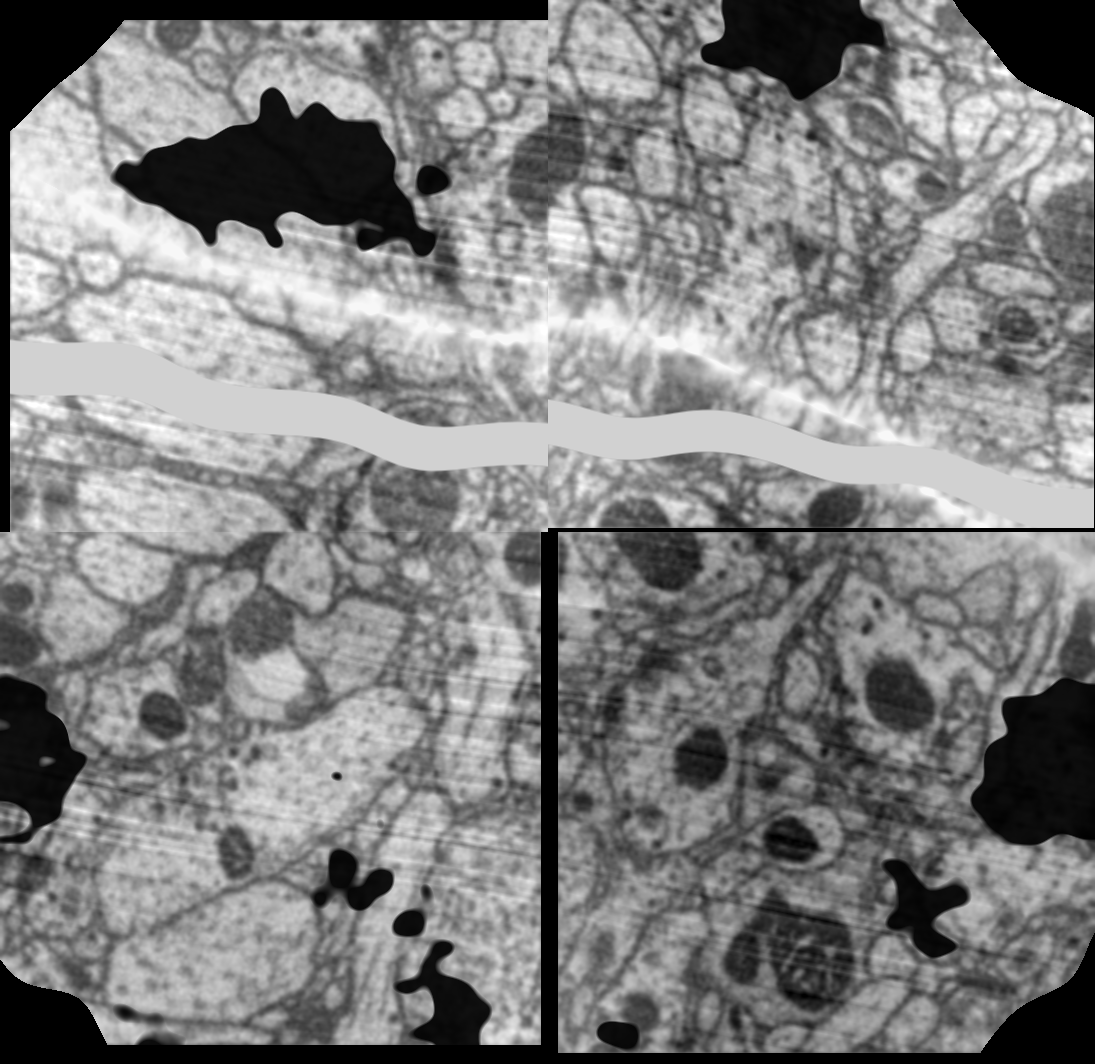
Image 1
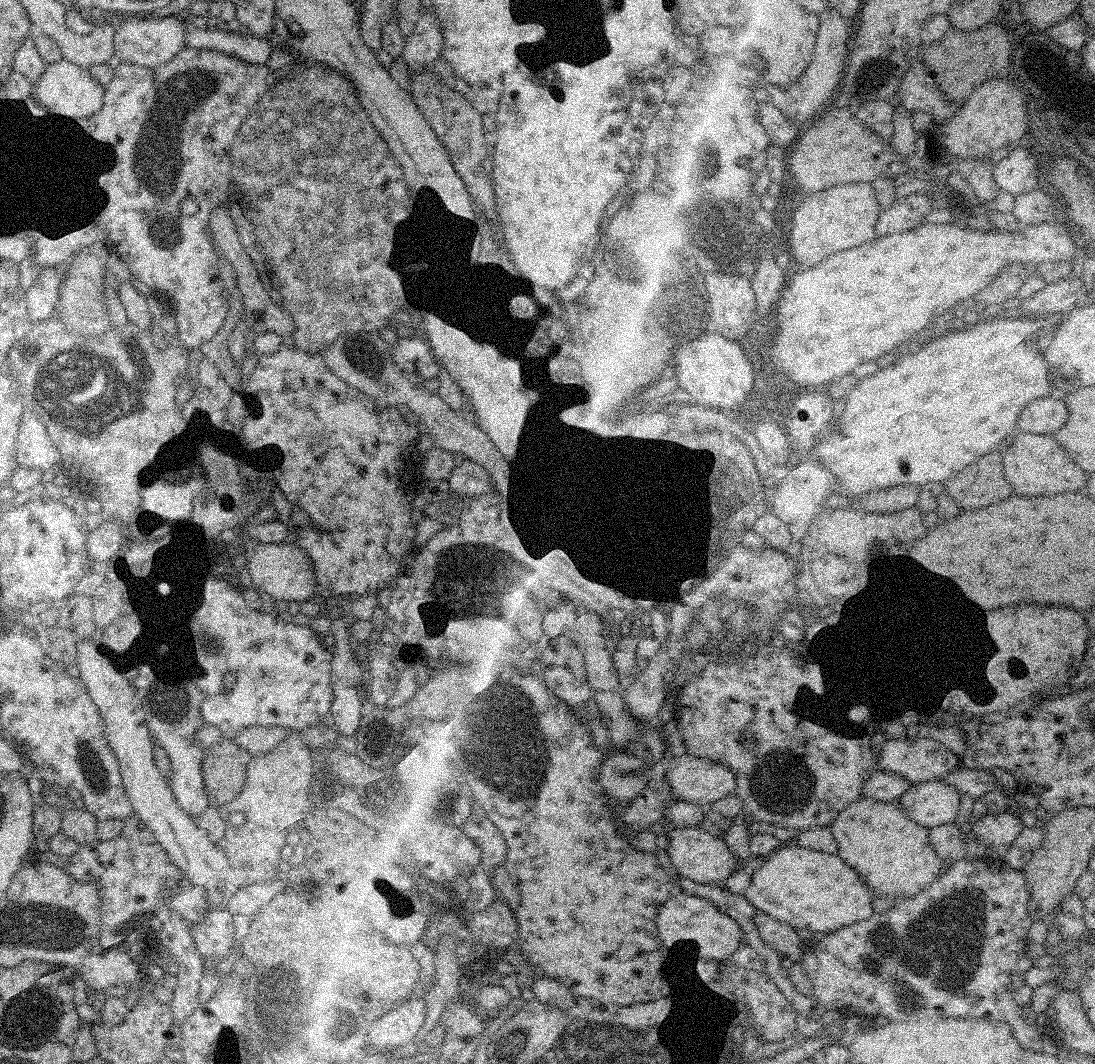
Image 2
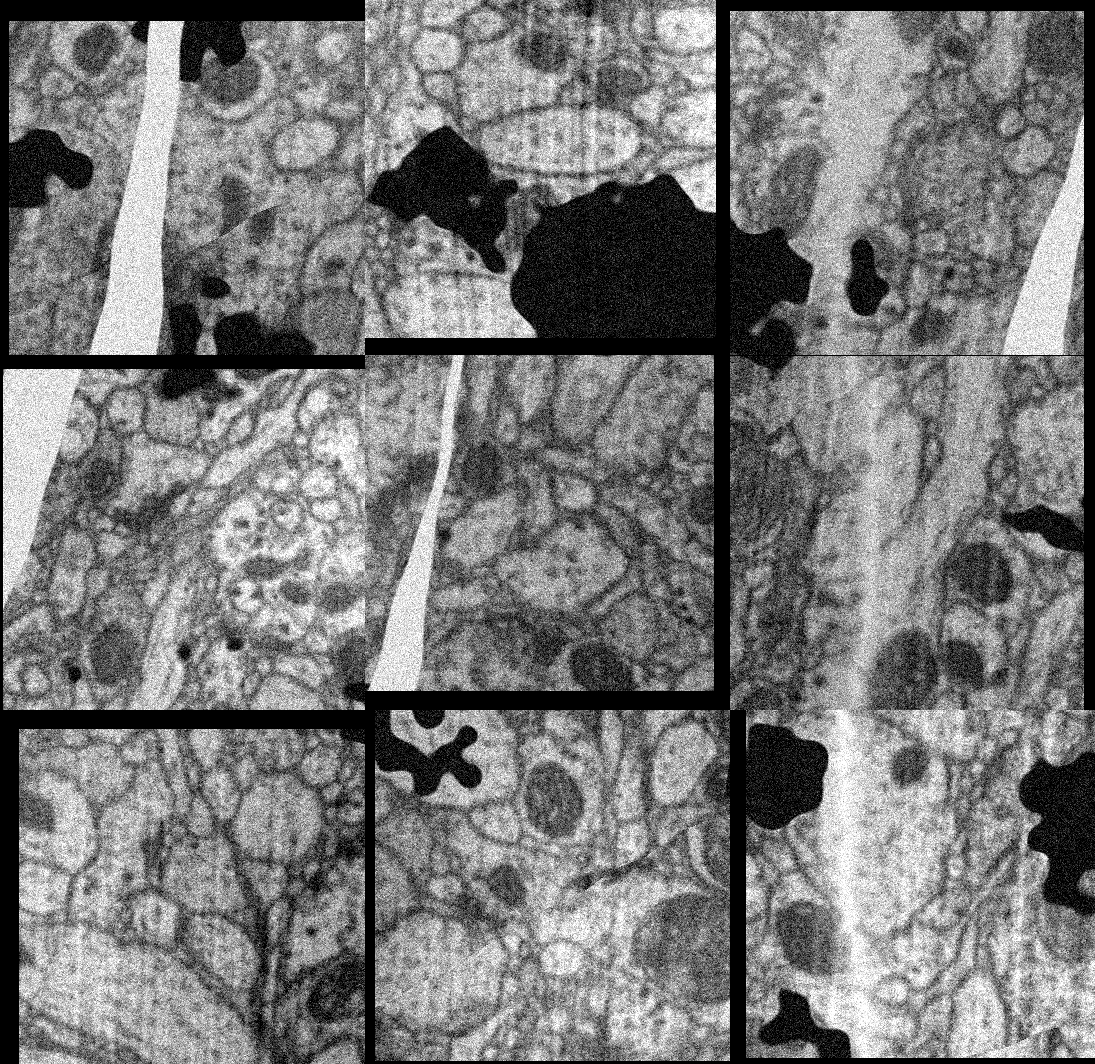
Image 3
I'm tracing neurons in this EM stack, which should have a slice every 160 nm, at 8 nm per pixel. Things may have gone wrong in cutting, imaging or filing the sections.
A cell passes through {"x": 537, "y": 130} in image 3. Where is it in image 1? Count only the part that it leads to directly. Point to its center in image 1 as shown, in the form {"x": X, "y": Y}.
{"x": 613, "y": 60}

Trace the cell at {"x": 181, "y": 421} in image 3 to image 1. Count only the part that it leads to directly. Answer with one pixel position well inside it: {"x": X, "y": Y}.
{"x": 988, "y": 598}

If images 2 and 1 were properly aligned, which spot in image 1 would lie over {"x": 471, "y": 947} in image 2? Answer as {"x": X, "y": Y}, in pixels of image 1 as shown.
{"x": 873, "y": 275}

